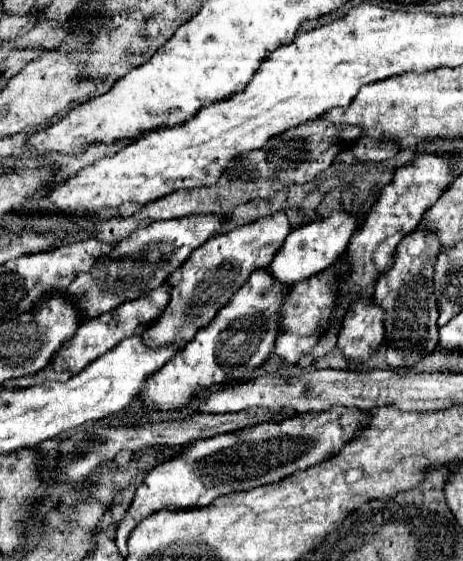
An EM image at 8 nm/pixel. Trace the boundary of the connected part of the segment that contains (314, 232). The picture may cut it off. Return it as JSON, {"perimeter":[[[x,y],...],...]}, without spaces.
{"perimeter":[[[333,211],[327,219],[317,219],[299,229],[293,229],[291,235],[287,235],[287,241],[281,245],[279,253],[275,253],[273,261],[269,263],[267,273],[273,275],[285,287],[293,287],[295,283],[317,275],[319,271],[331,267],[337,261],[337,257],[343,251],[347,251],[347,239],[357,231],[357,227],[359,227],[357,217]]]}

